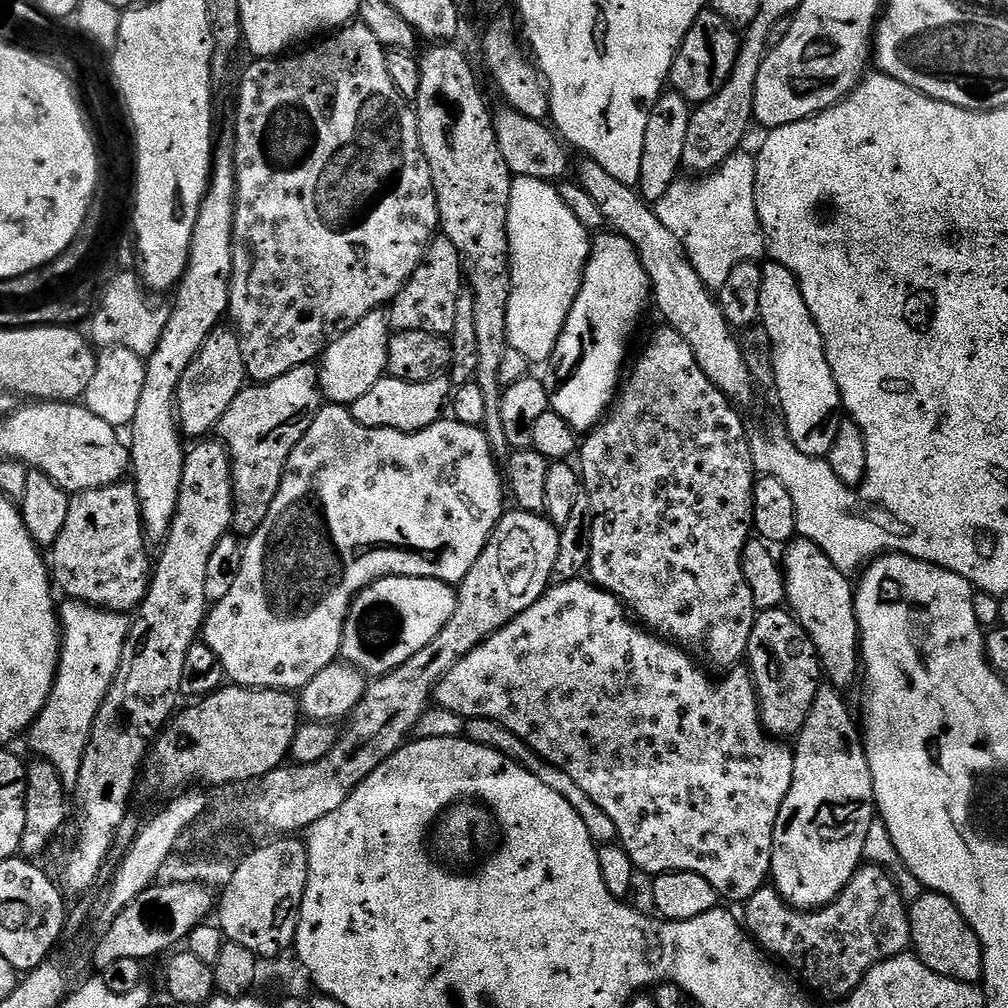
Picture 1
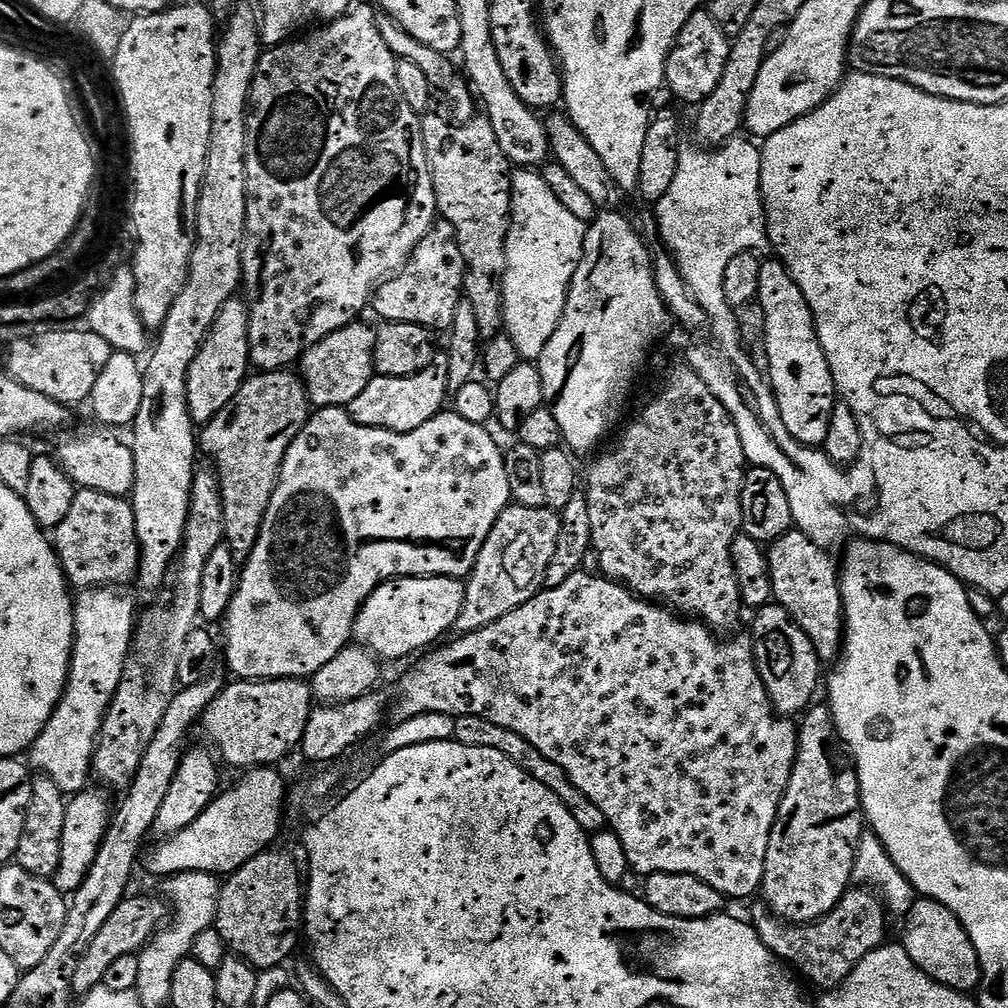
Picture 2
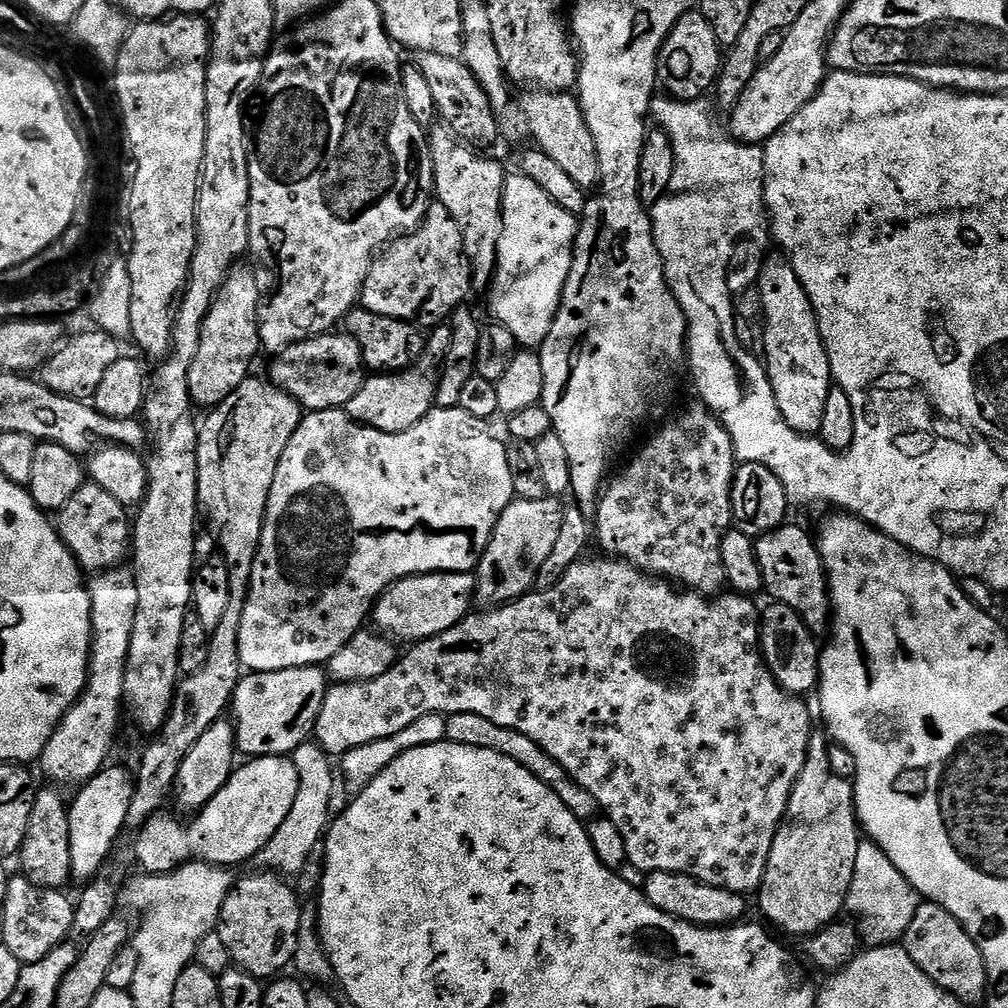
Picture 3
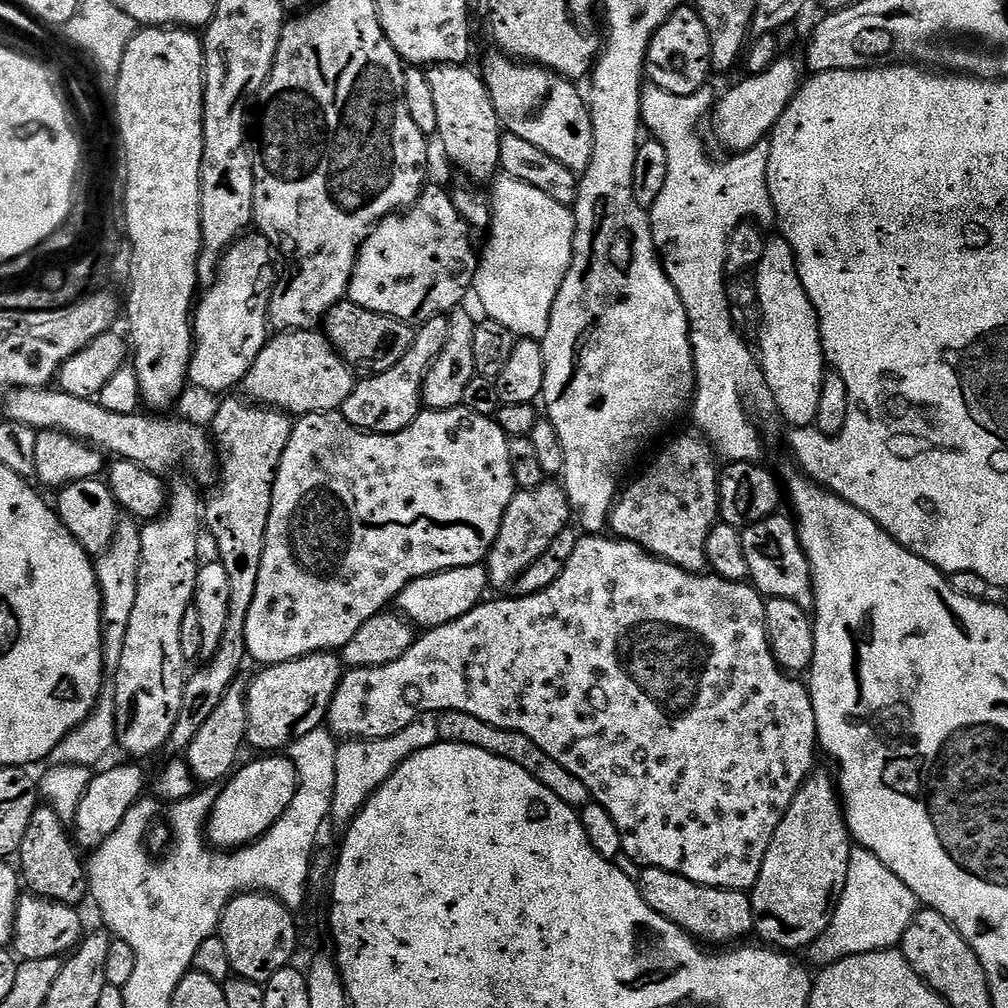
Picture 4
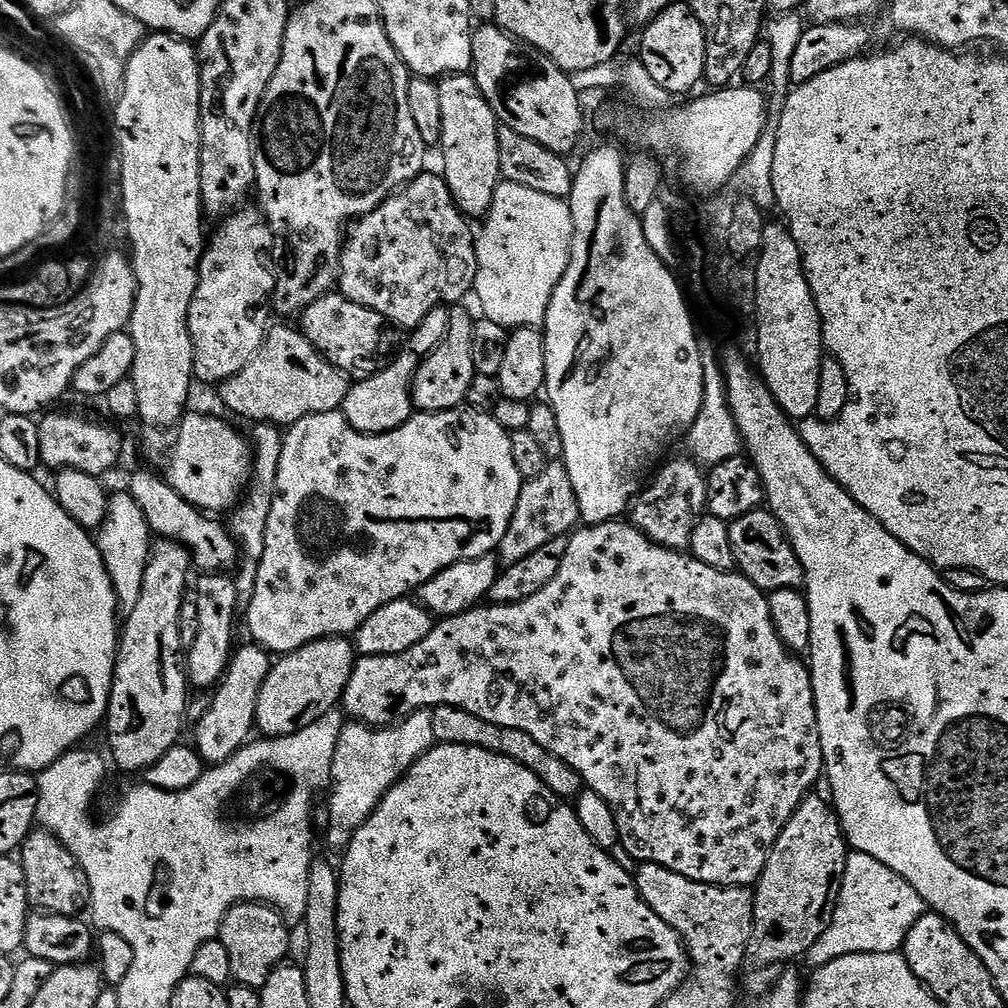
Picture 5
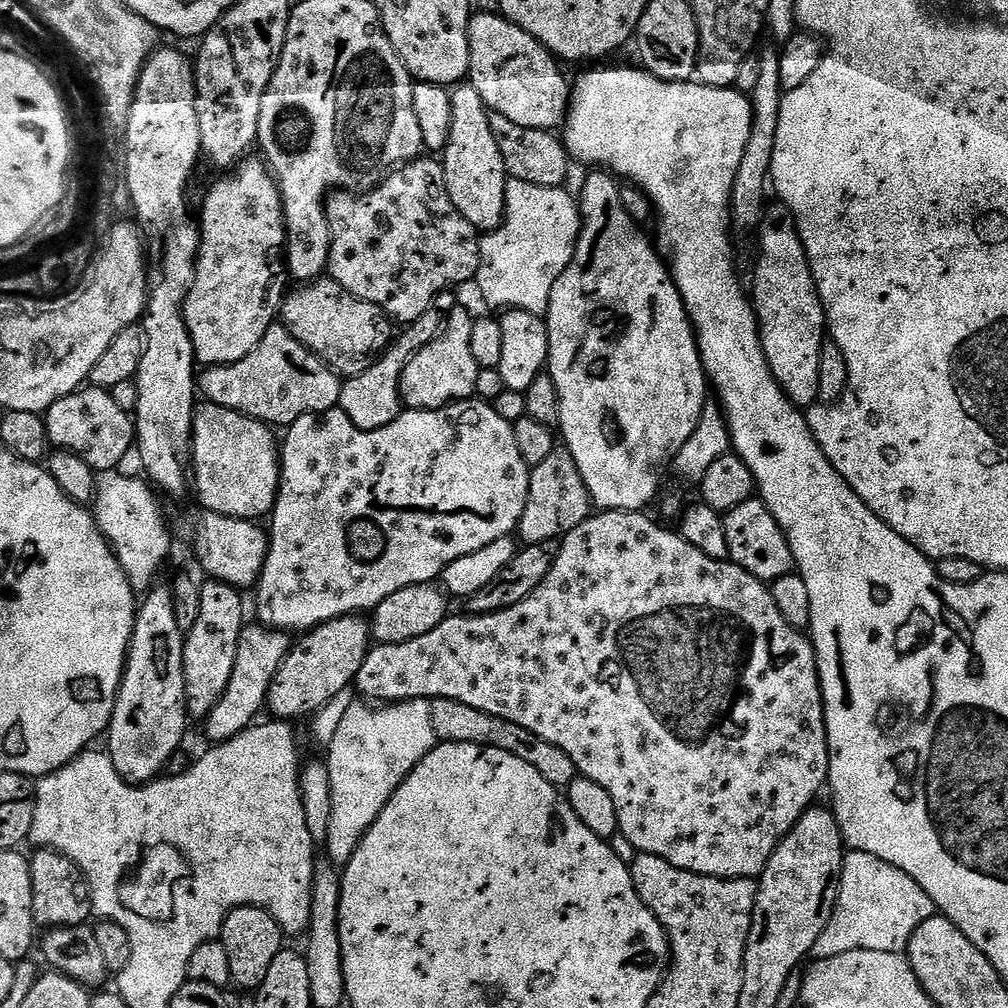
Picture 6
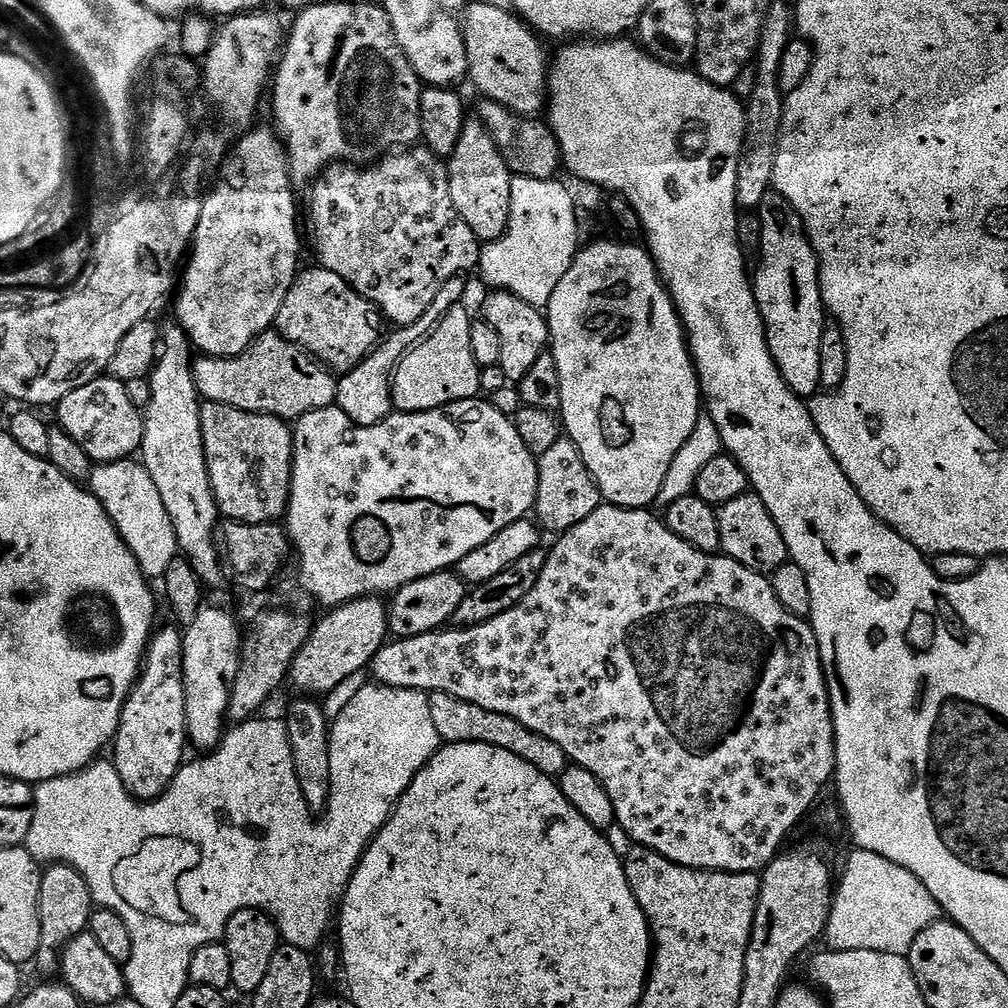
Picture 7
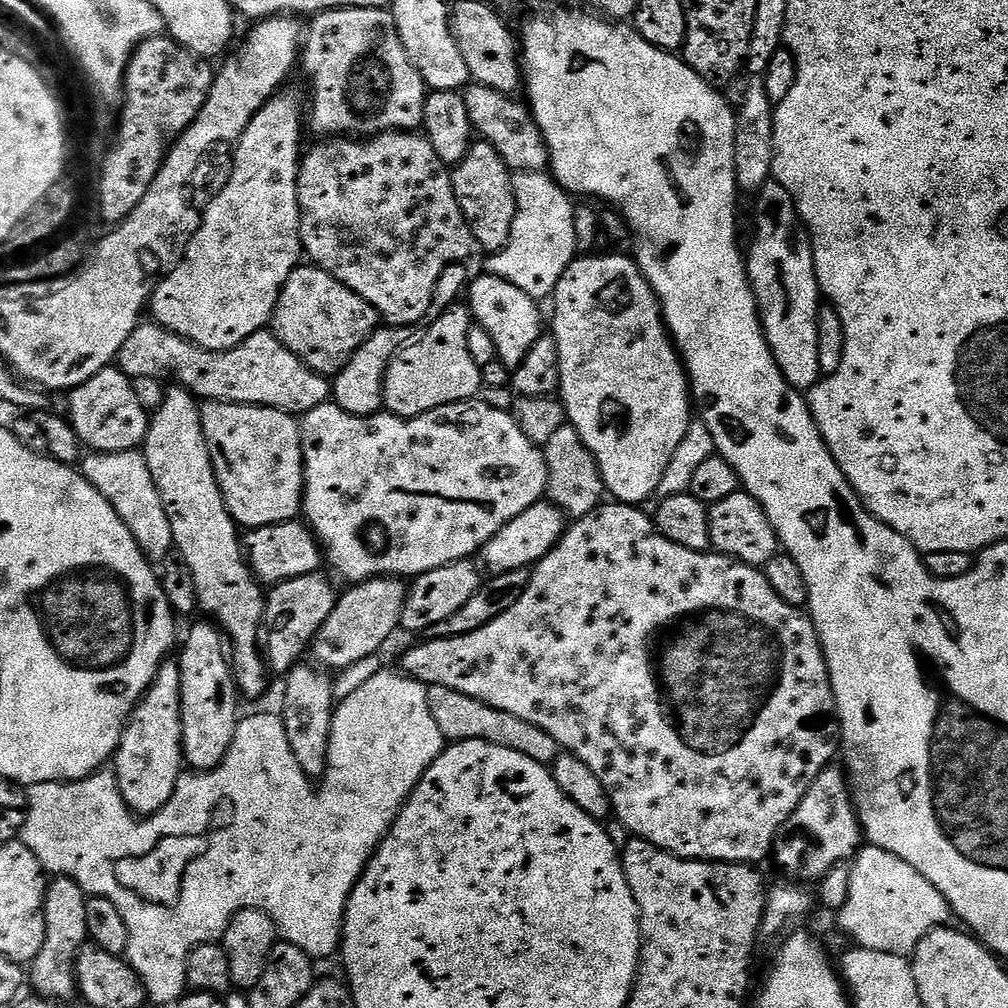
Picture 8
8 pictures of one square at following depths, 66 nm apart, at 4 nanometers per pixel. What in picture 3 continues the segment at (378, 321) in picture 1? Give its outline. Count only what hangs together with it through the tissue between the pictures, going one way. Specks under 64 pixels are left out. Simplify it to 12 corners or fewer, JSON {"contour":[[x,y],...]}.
{"contour":[[347,334],[275,357],[270,379],[308,412],[344,408],[366,379]]}

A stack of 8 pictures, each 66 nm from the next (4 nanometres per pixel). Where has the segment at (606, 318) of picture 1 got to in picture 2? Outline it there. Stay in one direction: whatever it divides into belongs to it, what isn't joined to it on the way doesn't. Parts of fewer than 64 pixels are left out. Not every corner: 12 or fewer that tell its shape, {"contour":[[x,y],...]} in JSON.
{"contour":[[587,225],[538,361],[563,443],[595,453],[667,334],[653,253]]}

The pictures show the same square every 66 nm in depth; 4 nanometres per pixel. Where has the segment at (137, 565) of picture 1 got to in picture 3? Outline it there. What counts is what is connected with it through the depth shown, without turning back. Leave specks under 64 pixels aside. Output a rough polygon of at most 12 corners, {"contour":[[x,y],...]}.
{"contour":[[86,482],[58,513],[88,574],[121,567],[129,509]]}

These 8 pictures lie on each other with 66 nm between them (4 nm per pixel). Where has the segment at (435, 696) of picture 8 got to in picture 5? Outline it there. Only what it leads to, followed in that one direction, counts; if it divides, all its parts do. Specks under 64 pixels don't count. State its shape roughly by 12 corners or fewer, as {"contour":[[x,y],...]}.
{"contour":[[449,704],[431,709],[436,744],[490,750],[575,798],[578,770],[522,730]]}

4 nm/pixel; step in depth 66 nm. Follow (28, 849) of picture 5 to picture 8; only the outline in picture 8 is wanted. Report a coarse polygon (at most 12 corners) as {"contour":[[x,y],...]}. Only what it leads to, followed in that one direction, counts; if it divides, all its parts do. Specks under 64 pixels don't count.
{"contour":[[68,876],[49,883],[46,938],[30,988],[77,999],[76,959],[89,943],[88,896]]}

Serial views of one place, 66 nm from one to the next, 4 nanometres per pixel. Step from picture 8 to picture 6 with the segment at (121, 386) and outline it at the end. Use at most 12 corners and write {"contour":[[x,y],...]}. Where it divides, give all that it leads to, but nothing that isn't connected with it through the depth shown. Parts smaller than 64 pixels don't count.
{"contour":[[85,386],[46,413],[48,443],[111,473],[136,421],[106,388]]}

